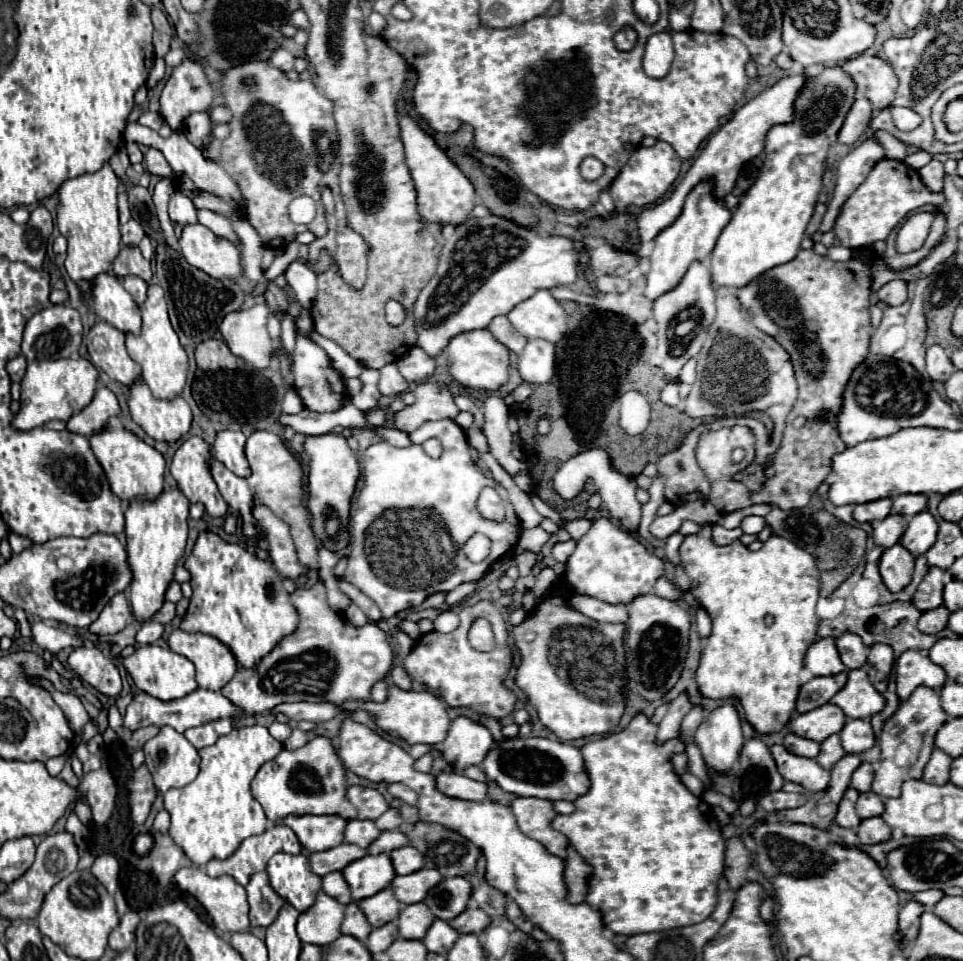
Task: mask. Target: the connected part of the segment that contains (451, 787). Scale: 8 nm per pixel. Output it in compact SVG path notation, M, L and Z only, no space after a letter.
M443 772L437 776L437 788L453 798L463 800L485 800L487 798L487 784L475 782L471 778L465 778L457 772Z

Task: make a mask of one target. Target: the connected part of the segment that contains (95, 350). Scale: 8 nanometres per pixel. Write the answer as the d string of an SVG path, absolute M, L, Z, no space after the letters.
M95 322L91 326L87 334L87 350L97 368L125 386L141 376L139 364L133 362L125 350L125 334L107 322Z

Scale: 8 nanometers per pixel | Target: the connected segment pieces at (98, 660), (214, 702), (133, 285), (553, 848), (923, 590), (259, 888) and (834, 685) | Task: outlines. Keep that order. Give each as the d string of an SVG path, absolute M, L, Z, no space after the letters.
M81 646L69 654L69 666L85 682L107 696L119 696L121 676L113 660L95 646Z
M197 688L193 690L191 694L179 698L179 700L169 700L169 702L163 702L159 698L153 698L149 694L135 694L127 712L125 712L125 726L129 730L137 730L137 728L143 728L143 726L171 726L175 728L177 732L185 732L187 728L193 728L193 726L201 726L209 720L217 720L217 718L239 718L239 710L225 698L221 696L219 692L211 692L211 690L203 690L203 688Z
M127 276L123 278L123 288L133 296L133 300L137 304L141 304L145 300L145 292L147 292L147 282L143 282L143 278L135 278L135 276Z
M519 796L509 804L509 808L513 810L519 830L523 834L541 842L547 848L547 852L551 852L553 856L565 858L569 840L551 828L551 820L555 816L551 802L541 800L541 798L521 798Z
M929 568L923 582L919 584L913 604L917 610L927 612L933 608L939 608L943 604L943 570L941 568Z
M267 872L251 874L245 890L251 906L251 926L269 926L277 918L277 912L285 904L285 900L271 888Z
M839 672L835 676L811 678L799 690L797 712L809 712L813 708L827 704L833 698L833 694L845 686L845 682L847 682L847 672Z

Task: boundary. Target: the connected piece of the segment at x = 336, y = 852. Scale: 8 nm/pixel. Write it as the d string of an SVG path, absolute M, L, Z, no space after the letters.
M339 844L331 850L323 850L323 852L313 852L309 854L309 862L311 862L311 870L317 874L317 876L325 876L329 872L335 872L335 870L343 870L347 864L363 858L367 852L355 844Z

